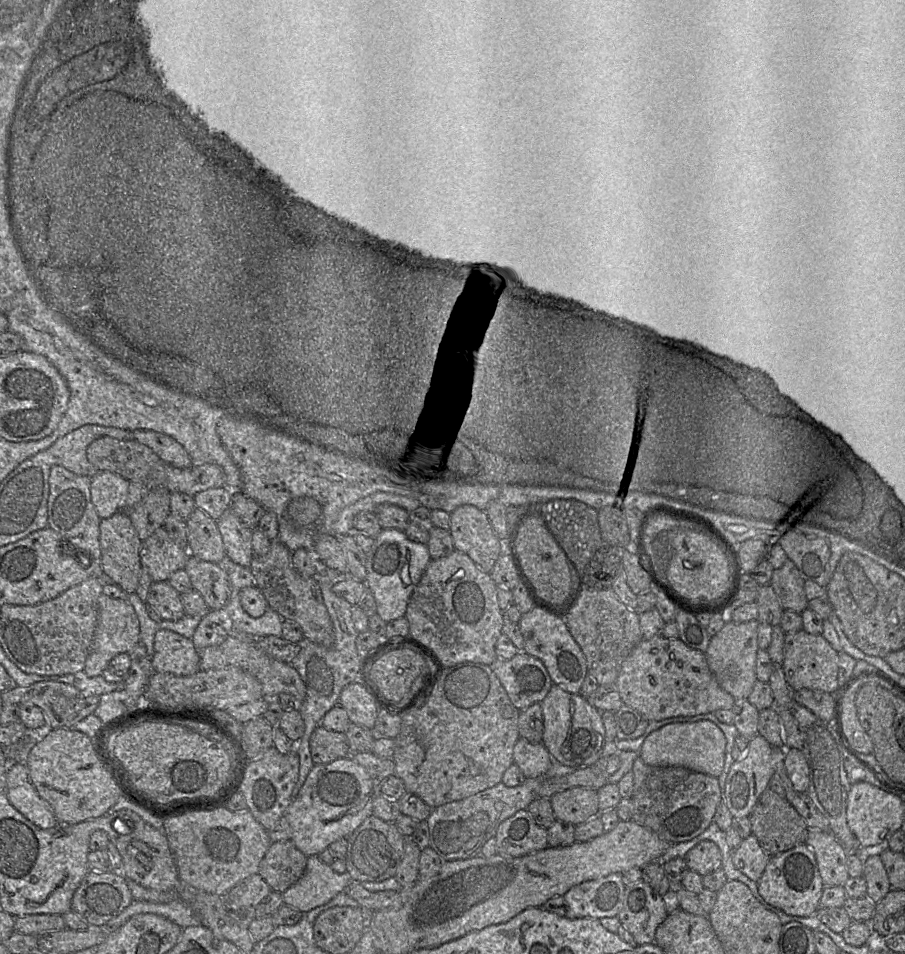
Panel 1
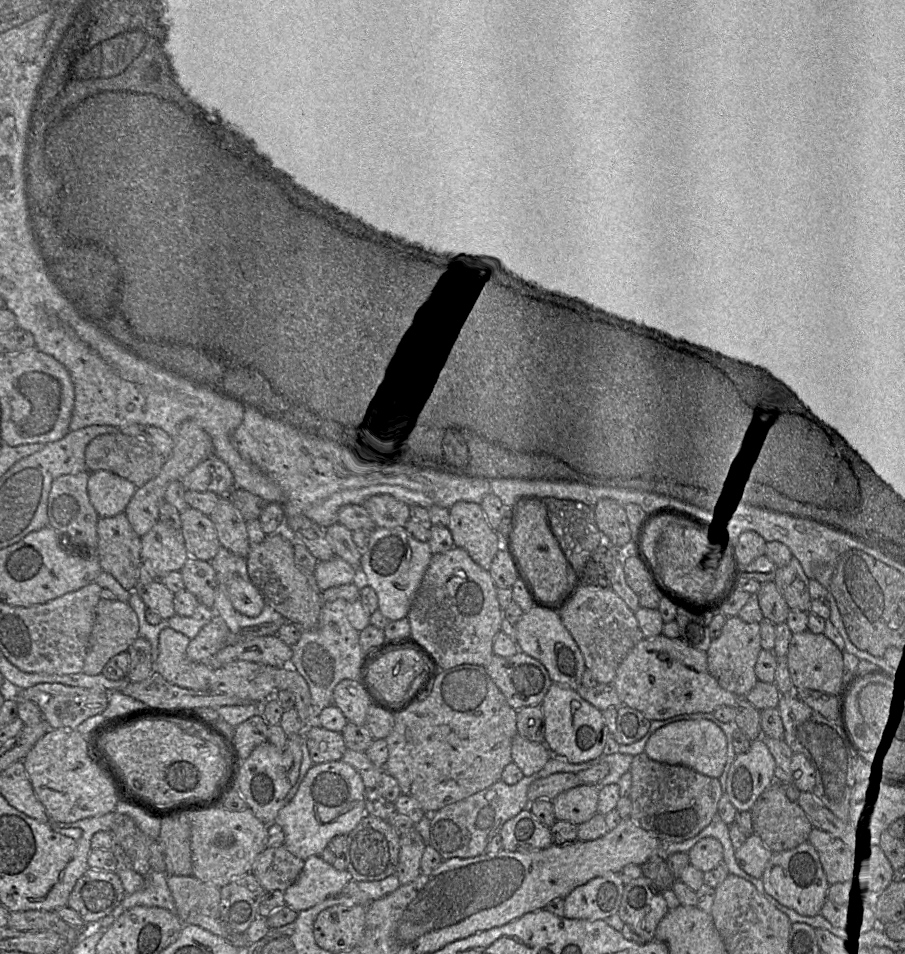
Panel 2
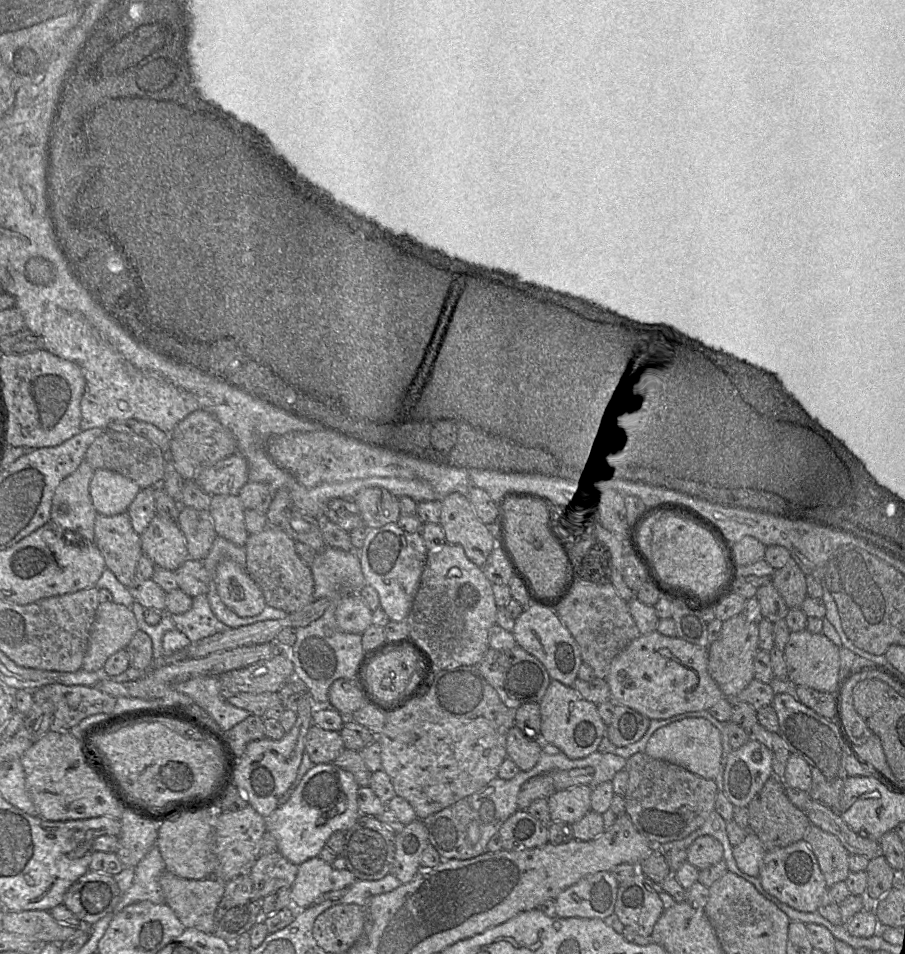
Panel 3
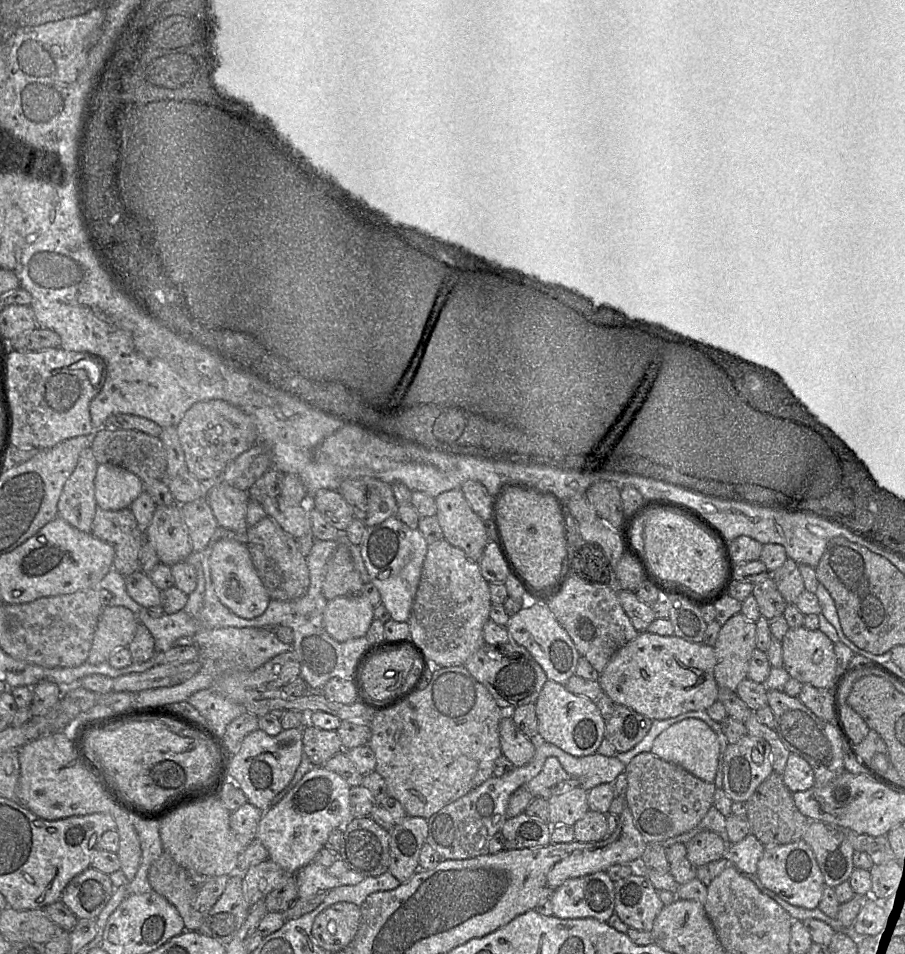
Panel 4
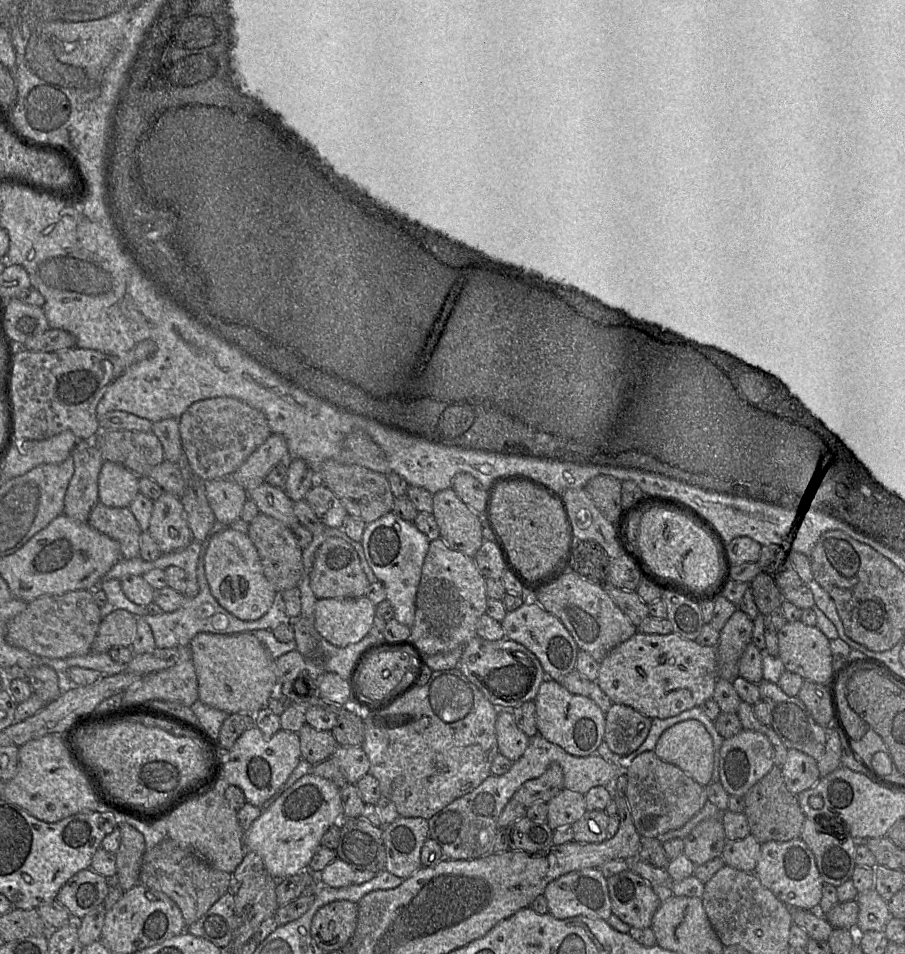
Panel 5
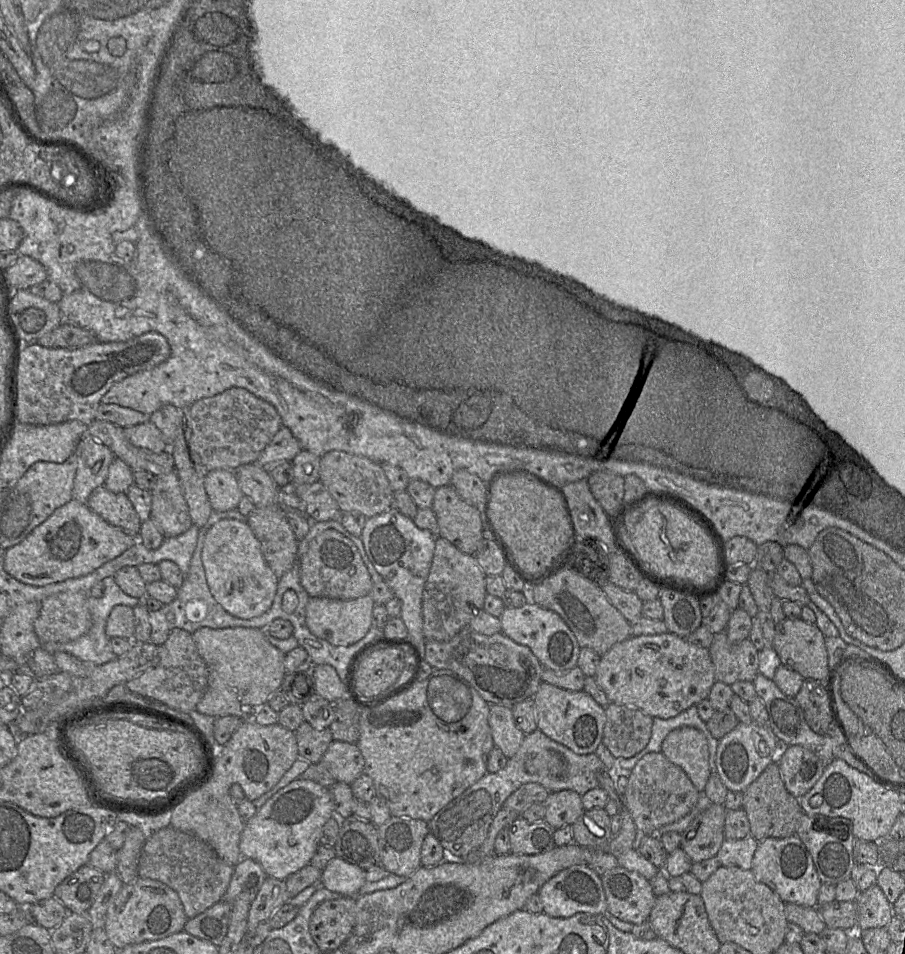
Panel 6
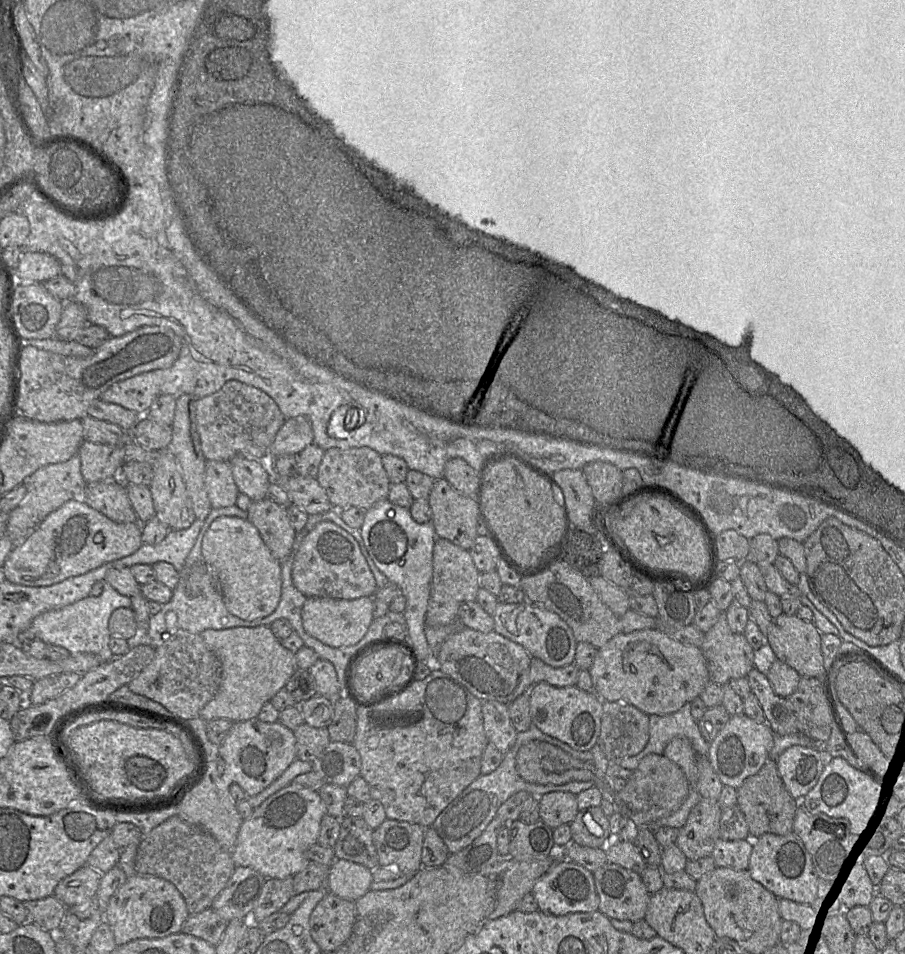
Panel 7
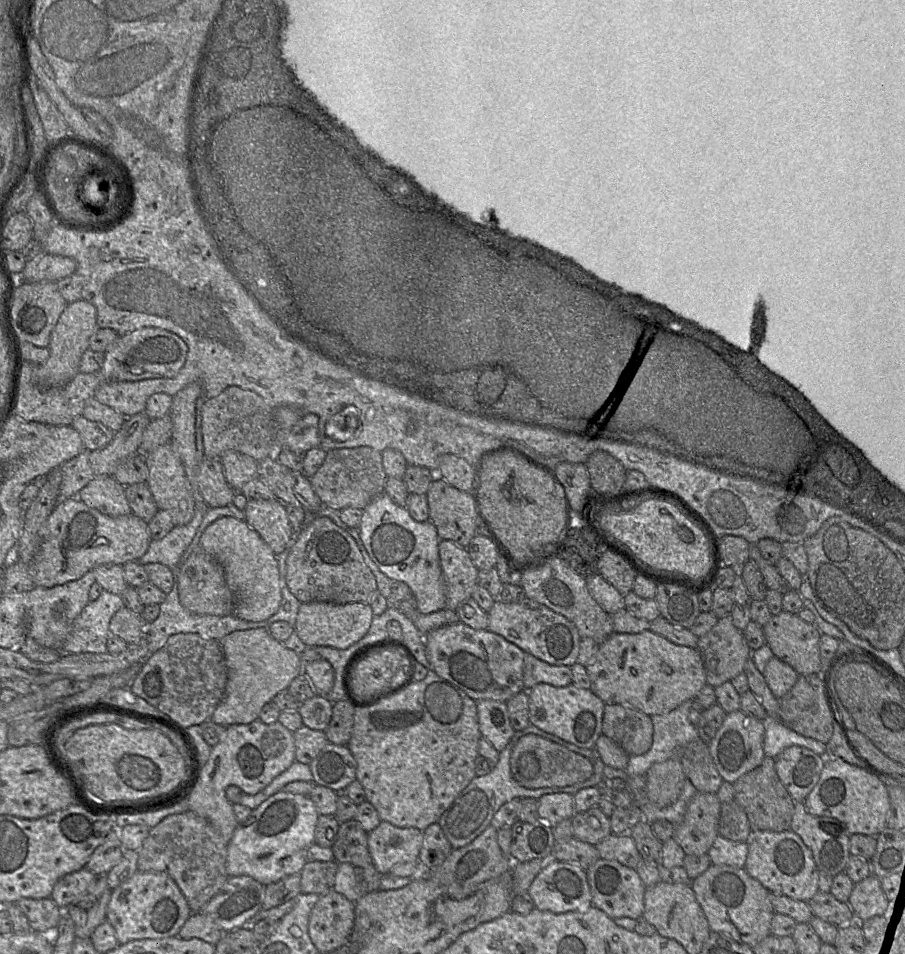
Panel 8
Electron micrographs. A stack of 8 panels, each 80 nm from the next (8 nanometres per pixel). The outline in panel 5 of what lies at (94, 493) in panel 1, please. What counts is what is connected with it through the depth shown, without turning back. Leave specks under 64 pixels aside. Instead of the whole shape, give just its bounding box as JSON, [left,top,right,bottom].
[98,461,139,507]

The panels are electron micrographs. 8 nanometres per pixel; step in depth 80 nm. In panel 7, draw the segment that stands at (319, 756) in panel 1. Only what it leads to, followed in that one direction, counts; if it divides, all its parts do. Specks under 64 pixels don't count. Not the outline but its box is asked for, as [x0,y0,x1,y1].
[293,722,331,763]

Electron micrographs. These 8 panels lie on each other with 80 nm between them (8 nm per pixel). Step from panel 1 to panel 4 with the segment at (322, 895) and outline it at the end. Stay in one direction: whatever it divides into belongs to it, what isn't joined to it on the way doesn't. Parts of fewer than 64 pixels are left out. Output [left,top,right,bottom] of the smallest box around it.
[295,861,365,899]

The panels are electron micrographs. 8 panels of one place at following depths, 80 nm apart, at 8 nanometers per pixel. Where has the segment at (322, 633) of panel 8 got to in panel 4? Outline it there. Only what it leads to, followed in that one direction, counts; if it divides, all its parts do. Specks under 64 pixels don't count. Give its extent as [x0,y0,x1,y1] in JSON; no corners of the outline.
[323,595,374,642]

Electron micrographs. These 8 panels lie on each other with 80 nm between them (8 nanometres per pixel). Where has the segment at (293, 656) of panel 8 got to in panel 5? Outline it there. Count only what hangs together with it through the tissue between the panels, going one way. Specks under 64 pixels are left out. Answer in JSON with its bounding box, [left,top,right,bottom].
[189,632,278,715]

